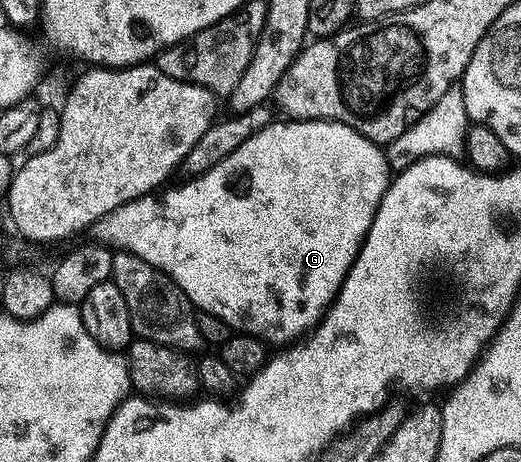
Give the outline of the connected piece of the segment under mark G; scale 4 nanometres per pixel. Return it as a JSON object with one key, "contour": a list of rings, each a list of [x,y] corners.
{"contour":[[[275,120],[267,128],[263,128],[263,132],[255,132],[255,136],[251,136],[251,140],[247,140],[247,144],[239,144],[239,148],[235,148],[235,152],[231,152],[231,156],[227,156],[223,160],[219,160],[219,164],[215,164],[215,168],[211,168],[205,174],[199,174],[190,177],[189,182],[185,182],[182,186],[177,186],[174,190],[166,189],[165,195],[162,198],[158,196],[146,196],[143,198],[136,198],[131,200],[127,204],[123,204],[119,208],[115,208],[111,211],[106,218],[96,223],[95,230],[99,233],[105,234],[104,241],[108,243],[110,247],[117,250],[129,250],[135,256],[139,256],[143,260],[147,260],[147,264],[156,266],[157,269],[162,270],[163,273],[168,274],[169,279],[180,288],[189,299],[193,301],[194,307],[202,314],[210,314],[211,316],[219,316],[219,320],[223,320],[227,325],[231,327],[234,332],[240,332],[243,334],[250,334],[256,338],[260,338],[262,342],[266,344],[272,344],[272,342],[281,342],[280,344],[289,344],[294,340],[300,339],[302,335],[313,329],[318,322],[321,321],[321,317],[325,315],[325,311],[328,310],[329,305],[332,304],[334,298],[341,290],[342,284],[345,282],[345,278],[349,274],[349,269],[352,268],[353,262],[357,258],[358,252],[361,250],[361,245],[365,242],[367,232],[371,228],[371,224],[375,220],[377,215],[377,209],[379,204],[383,200],[385,195],[385,189],[388,188],[391,181],[391,171],[389,163],[387,161],[387,154],[384,149],[378,143],[367,140],[359,132],[355,132],[350,126],[344,126],[342,122],[326,122],[324,120]]]}

